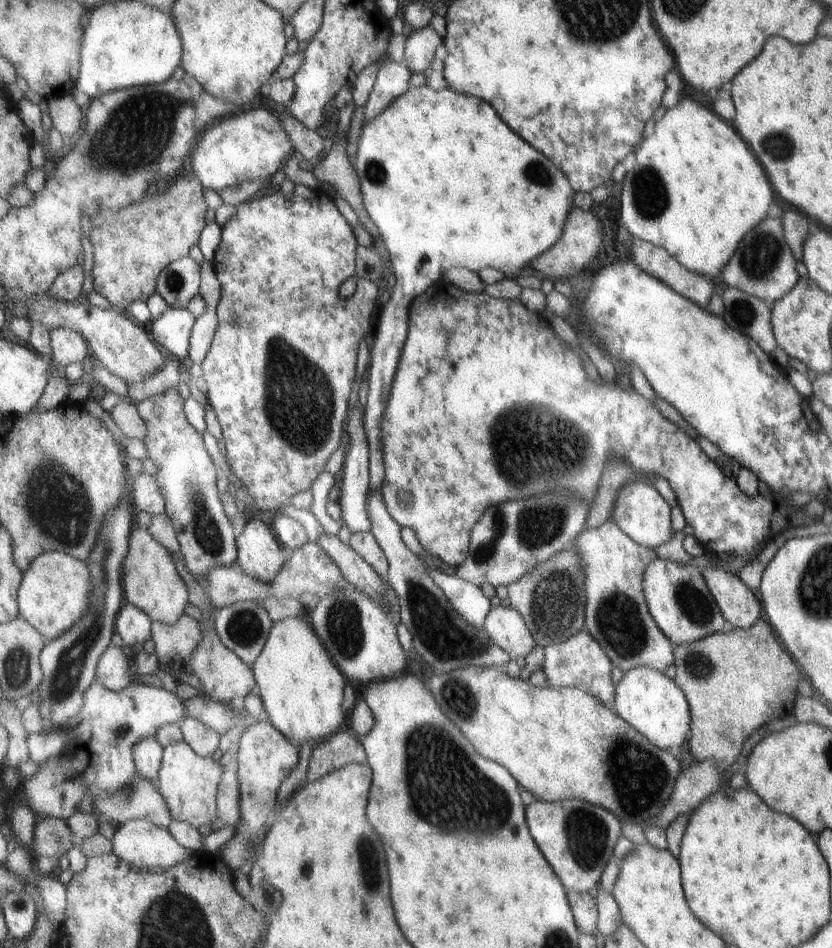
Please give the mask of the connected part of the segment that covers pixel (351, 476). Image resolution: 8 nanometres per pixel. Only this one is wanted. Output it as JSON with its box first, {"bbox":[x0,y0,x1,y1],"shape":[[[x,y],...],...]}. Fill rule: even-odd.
{"bbox":[339,403,373,533],"shape":[[[359,403],[352,410],[349,420],[349,444],[346,451],[346,460],[342,468],[344,487],[341,500],[339,501],[343,519],[353,533],[370,533],[373,530],[373,523],[369,514],[369,497],[371,496],[371,445],[369,444],[365,414],[362,412]]]}

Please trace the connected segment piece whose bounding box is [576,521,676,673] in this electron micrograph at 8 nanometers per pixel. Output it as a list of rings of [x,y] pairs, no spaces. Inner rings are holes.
[[[609,521],[598,529],[587,529],[576,540],[576,546],[581,552],[581,558],[587,571],[587,594],[589,608],[587,609],[587,631],[600,642],[608,656],[619,669],[629,672],[639,667],[666,672],[666,668],[675,664],[675,648],[671,638],[660,629],[659,623],[651,614],[644,591],[644,578],[650,564],[658,559],[656,550],[644,547],[633,540],[615,521]]]

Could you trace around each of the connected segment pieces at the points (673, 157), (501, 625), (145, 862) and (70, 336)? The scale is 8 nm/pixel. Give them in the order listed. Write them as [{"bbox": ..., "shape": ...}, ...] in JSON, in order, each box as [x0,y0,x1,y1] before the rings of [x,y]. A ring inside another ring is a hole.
[{"bbox":[622,98,772,279],"shape":[[[684,98],[665,114],[655,124],[652,136],[643,140],[636,152],[637,163],[627,172],[626,182],[623,181],[622,222],[632,239],[662,246],[686,268],[713,279],[720,276],[744,236],[767,218],[772,188],[744,140],[722,118],[700,106],[694,98]]]},{"bbox":[485,606,538,663],"shape":[[[499,606],[494,608],[486,620],[485,626],[491,637],[497,642],[499,651],[508,652],[510,656],[523,663],[528,655],[532,655],[538,646],[536,638],[532,635],[524,616],[515,610],[512,606]]]},{"bbox":[113,819,196,870],"shape":[[[135,819],[127,824],[117,827],[117,832],[113,838],[115,854],[126,860],[130,865],[139,870],[176,867],[178,864],[191,860],[196,852],[185,848],[173,836],[169,827],[162,827],[149,819]]]},{"bbox":[51,328,90,368],"shape":[[[70,328],[55,329],[51,332],[53,341],[53,363],[56,367],[65,368],[73,363],[83,363],[90,348],[82,334]]]}]

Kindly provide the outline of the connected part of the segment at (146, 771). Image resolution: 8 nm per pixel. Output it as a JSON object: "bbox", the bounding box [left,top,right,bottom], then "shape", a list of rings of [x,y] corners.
{"bbox":[134,737,165,787],"shape":[[[156,737],[141,739],[134,747],[134,758],[138,770],[160,787],[159,773],[163,766],[165,747]]]}

